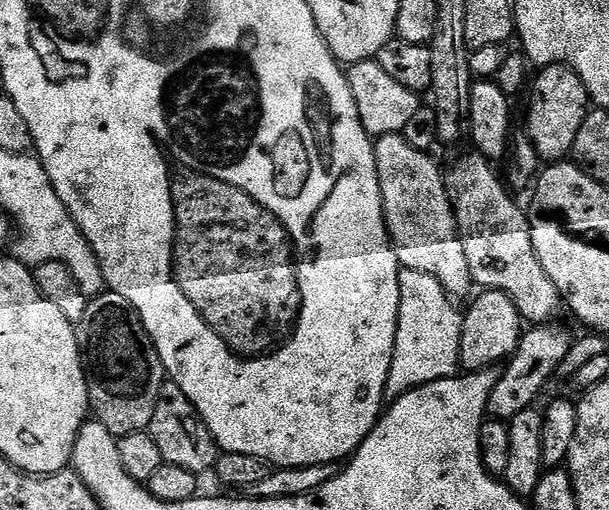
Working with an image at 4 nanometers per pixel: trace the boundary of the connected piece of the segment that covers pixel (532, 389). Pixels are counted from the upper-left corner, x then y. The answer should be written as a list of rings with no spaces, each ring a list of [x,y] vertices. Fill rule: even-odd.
[[[545,324],[525,329],[520,336],[516,353],[507,359],[498,384],[494,384],[492,396],[488,403],[487,413],[496,420],[507,420],[518,416],[518,412],[533,409],[536,397],[544,390],[544,385],[553,377],[557,377],[562,360],[566,360],[566,352],[570,352],[574,341],[564,326]]]

